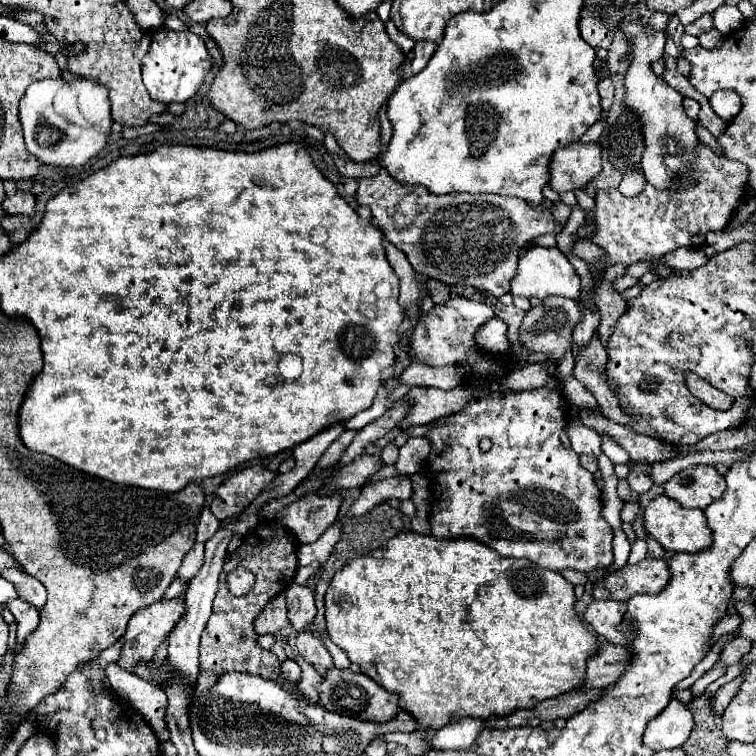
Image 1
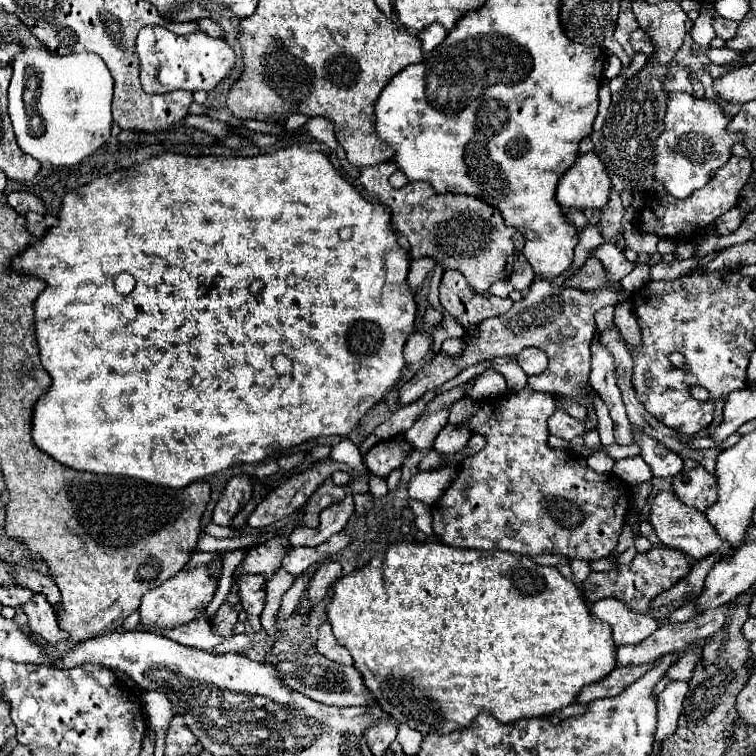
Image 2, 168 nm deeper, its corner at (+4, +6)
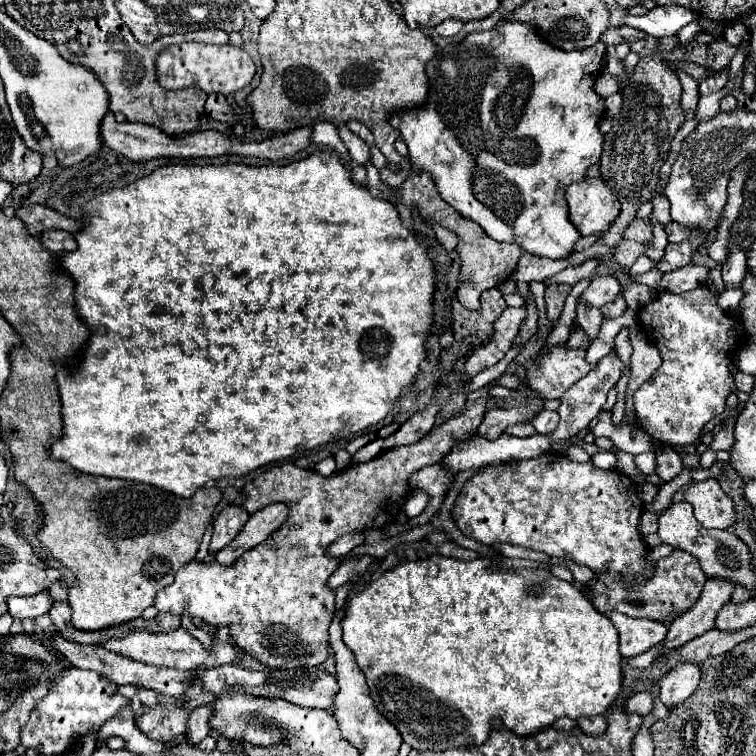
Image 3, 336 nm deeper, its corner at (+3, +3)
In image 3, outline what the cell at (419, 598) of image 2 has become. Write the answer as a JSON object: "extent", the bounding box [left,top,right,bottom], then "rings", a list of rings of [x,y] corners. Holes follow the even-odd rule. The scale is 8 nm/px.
{"extent":[342,556,622,752],"rings":[[[430,556],[430,558],[426,558],[426,560],[418,560],[418,562],[406,562],[406,564],[400,564],[400,566],[396,566],[396,568],[392,568],[390,572],[386,572],[384,576],[380,576],[378,580],[374,580],[374,582],[370,582],[362,592],[358,592],[358,594],[354,594],[350,600],[348,600],[348,606],[346,606],[346,616],[344,616],[344,620],[342,620],[342,640],[344,640],[344,644],[352,650],[352,654],[354,654],[354,658],[356,658],[356,662],[358,662],[358,666],[360,666],[360,670],[364,672],[364,676],[366,676],[366,682],[368,682],[368,688],[370,688],[370,694],[372,694],[372,700],[374,700],[374,704],[376,704],[376,708],[378,708],[378,712],[384,716],[384,718],[388,718],[396,728],[398,728],[398,732],[400,732],[400,736],[404,738],[404,742],[410,746],[410,748],[414,748],[414,750],[418,750],[418,752],[422,752],[422,750],[450,750],[450,748],[468,748],[468,746],[480,746],[480,744],[484,744],[486,740],[488,740],[488,736],[490,736],[490,732],[494,730],[494,722],[496,724],[500,724],[500,726],[504,726],[504,728],[508,728],[510,732],[514,732],[514,734],[518,734],[518,736],[532,736],[534,732],[540,732],[540,730],[544,730],[544,728],[548,728],[548,726],[552,726],[558,718],[562,718],[562,716],[566,716],[566,718],[572,718],[572,720],[576,720],[576,718],[580,718],[580,716],[596,716],[596,714],[606,714],[608,710],[610,710],[610,706],[614,704],[614,700],[618,698],[618,694],[620,694],[620,688],[622,688],[622,654],[620,654],[620,650],[618,650],[618,632],[616,632],[616,628],[614,628],[614,624],[612,624],[612,620],[608,618],[608,616],[604,616],[604,614],[600,614],[600,612],[596,612],[596,608],[592,608],[592,604],[584,598],[584,594],[574,586],[574,584],[570,584],[570,582],[564,582],[564,580],[560,580],[560,578],[556,578],[556,576],[552,576],[548,570],[540,570],[540,568],[522,568],[522,570],[506,570],[506,568],[502,568],[502,566],[498,566],[498,564],[494,564],[494,562],[490,562],[488,558],[478,558],[478,560],[472,560],[472,562],[466,562],[466,560],[456,560],[456,558],[446,558],[446,556]]]}

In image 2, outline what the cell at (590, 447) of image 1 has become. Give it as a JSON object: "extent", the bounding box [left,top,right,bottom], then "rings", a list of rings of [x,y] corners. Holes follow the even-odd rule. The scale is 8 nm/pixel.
{"extent":[549,411,585,441],"rings":[[[555,411],[549,417],[549,431],[555,437],[561,437],[565,441],[573,441],[575,437],[585,435],[585,423],[579,419],[573,419],[565,411]]]}

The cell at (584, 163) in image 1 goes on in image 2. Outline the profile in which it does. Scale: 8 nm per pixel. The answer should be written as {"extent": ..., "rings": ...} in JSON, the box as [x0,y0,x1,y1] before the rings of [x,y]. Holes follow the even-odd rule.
{"extent":[557,153,611,209],"rings":[[[577,153],[575,163],[559,179],[557,201],[563,207],[599,209],[607,203],[611,189],[605,165],[595,153]]]}

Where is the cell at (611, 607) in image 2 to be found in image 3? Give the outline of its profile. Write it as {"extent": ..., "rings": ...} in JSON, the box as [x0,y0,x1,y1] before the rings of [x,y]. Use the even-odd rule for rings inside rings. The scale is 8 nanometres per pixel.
{"extent":[608,612,668,656],"rings":[[[620,612],[608,614],[608,618],[614,622],[616,630],[620,632],[620,652],[622,656],[638,656],[656,644],[660,644],[668,628],[662,622],[646,620],[646,618],[628,618]]]}

